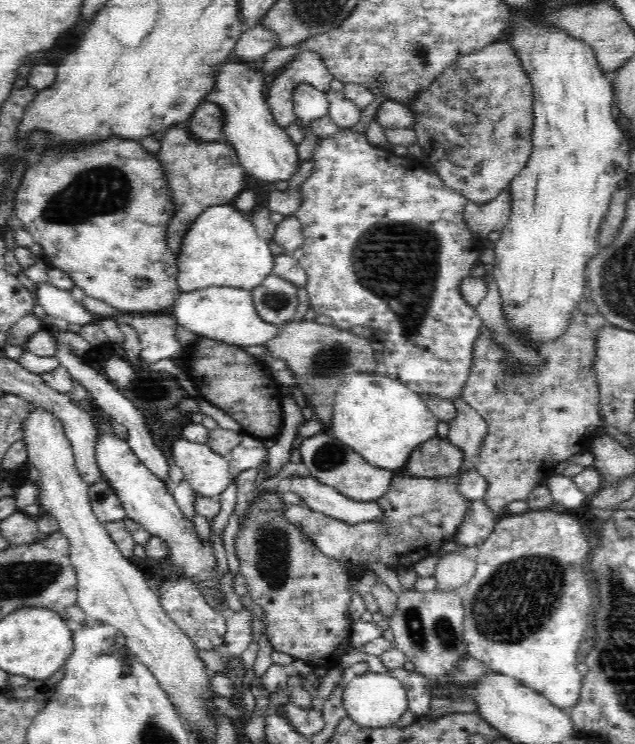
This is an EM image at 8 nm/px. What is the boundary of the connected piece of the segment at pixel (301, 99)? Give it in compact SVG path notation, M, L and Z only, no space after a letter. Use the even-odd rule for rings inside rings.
M298 83L292 95L292 115L304 124L328 114L329 102L325 91L318 90L309 83Z

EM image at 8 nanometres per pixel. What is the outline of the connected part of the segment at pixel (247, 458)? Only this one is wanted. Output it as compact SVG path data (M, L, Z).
M243 432L238 446L226 455L229 462L231 483L235 483L236 477L245 470L258 467L263 461L267 460L266 446L261 438L255 438Z

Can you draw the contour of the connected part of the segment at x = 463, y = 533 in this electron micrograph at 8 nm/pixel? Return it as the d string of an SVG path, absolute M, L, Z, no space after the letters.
M484 500L472 501L453 540L466 547L484 542L497 522L495 515Z

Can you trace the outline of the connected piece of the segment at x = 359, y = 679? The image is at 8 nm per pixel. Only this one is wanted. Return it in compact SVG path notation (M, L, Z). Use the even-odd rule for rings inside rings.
M368 671L356 676L344 686L342 698L347 715L359 726L388 727L400 720L400 716L409 708L405 687L396 678L386 672Z

